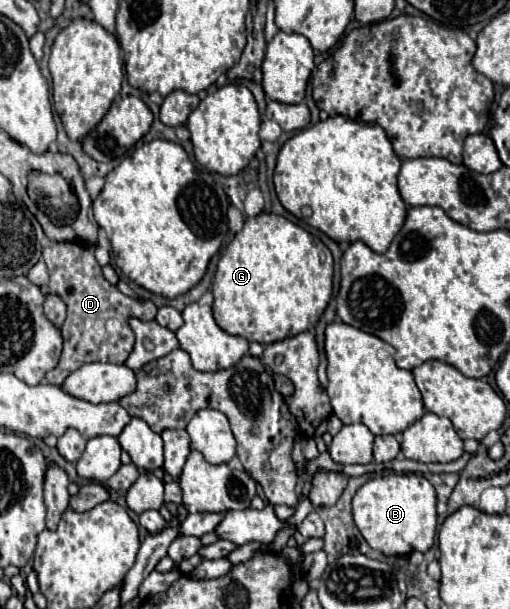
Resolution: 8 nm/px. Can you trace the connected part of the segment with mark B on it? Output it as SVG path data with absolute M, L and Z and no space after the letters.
M389 474L383 478L373 478L365 482L353 496L353 520L367 540L367 544L387 556L405 556L413 550L427 552L435 542L437 510L435 510L435 488L425 476L419 474Z

